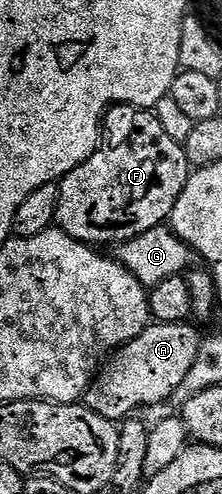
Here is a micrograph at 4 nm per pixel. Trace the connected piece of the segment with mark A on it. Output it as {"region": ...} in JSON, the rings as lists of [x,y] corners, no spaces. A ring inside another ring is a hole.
{"region":[[[155,322],[147,326],[135,340],[109,356],[94,375],[92,385],[85,392],[83,404],[108,422],[117,424],[120,418],[135,413],[146,402],[151,406],[166,403],[183,383],[204,341],[202,334],[195,330],[197,328],[189,325],[187,322]]]}

